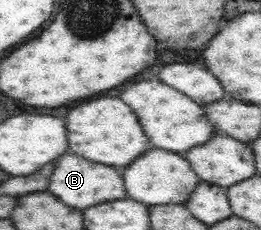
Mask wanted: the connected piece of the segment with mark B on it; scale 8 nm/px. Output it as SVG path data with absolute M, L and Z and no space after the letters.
M65 153L55 161L47 189L51 195L59 197L63 205L69 205L75 209L85 209L99 203L128 197L120 170L109 165L97 165L73 153Z

